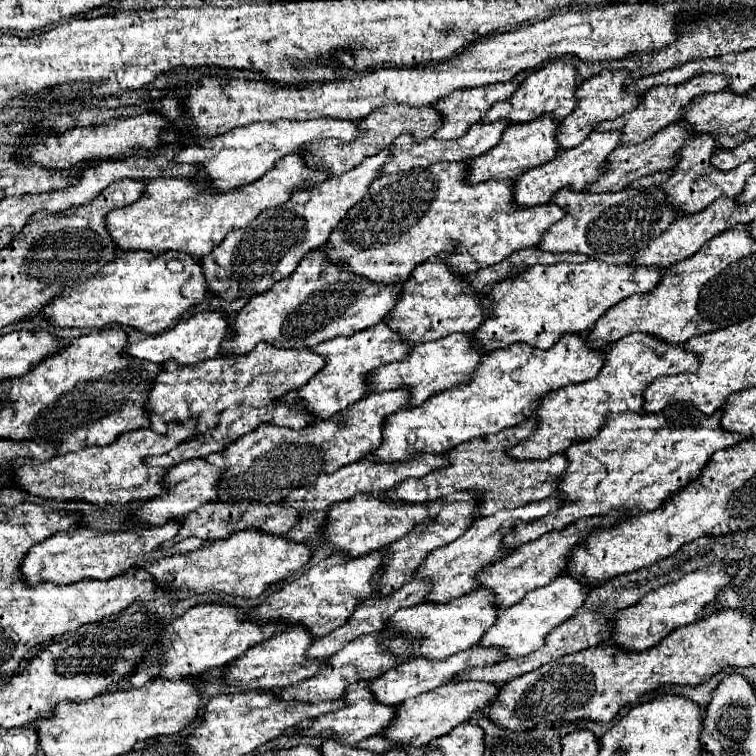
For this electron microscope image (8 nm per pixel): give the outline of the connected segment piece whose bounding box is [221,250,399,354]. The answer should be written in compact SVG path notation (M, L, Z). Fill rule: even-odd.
M313 250L299 262L297 270L289 278L275 282L271 290L253 296L245 304L245 308L231 320L233 332L237 332L237 336L233 336L233 340L227 340L221 346L221 354L249 354L257 342L267 342L281 350L289 350L289 348L309 348L337 336L351 336L381 322L397 302L397 296L399 296L399 284L383 286L383 284L373 284L369 280L361 280L361 276L347 272L343 266L339 268L339 264L329 262L329 258L325 260L325 254L321 250Z

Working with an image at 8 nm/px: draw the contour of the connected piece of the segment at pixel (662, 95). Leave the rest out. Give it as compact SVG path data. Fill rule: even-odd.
M699 74L691 80L687 80L685 84L679 84L679 86L655 86L651 88L649 92L643 94L643 98L639 100L639 104L615 118L615 120L607 120L607 122L601 122L595 126L597 132L607 132L607 130L619 130L621 132L621 146L629 146L629 144L641 144L645 142L649 136L653 136L655 132L659 132L661 128L669 126L669 124L675 124L681 120L681 112L685 108L685 104L689 104L689 100L701 96L701 94L709 94L709 92L719 92L727 86L727 78L723 74Z

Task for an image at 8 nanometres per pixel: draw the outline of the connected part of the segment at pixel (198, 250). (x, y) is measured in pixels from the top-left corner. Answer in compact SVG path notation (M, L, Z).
M291 154L277 160L277 164L263 174L263 178L229 192L201 192L189 178L155 178L145 186L141 200L109 212L105 218L105 228L109 228L117 250L123 252L145 250L159 256L167 250L177 250L193 258L201 258L219 246L231 228L243 228L263 210L287 202L293 192L315 186L325 178L325 172L307 168L301 154Z

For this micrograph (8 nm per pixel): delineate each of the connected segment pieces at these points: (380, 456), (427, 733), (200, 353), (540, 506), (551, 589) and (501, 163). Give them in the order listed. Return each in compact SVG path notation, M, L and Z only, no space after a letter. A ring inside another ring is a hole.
M565 334L549 350L513 344L505 350L491 352L483 356L467 384L443 390L441 394L431 396L419 408L403 408L401 412L385 418L381 448L365 456L365 460L395 464L409 462L419 452L445 454L465 440L517 426L525 418L533 416L541 396L569 384L591 380L599 374L603 360L603 352L591 350L585 338L579 334Z
M451 680L449 684L437 686L433 692L425 692L421 696L415 696L413 700L405 700L403 704L399 704L395 708L395 718L389 724L389 728L385 728L383 736L395 742L397 746L409 746L409 744L415 748L425 746L433 738L443 736L451 732L455 726L479 716L481 710L497 696L497 692L499 692L497 684Z
M199 312L189 320L179 320L167 332L149 336L145 340L139 340L137 344L127 344L127 348L123 348L123 356L131 356L131 358L135 356L139 360L147 360L155 364L163 364L167 360L175 360L181 366L197 364L197 362L215 358L219 354L219 344L229 336L231 332L229 332L227 316L223 316L221 312Z
M551 496L551 498L539 500L539 502L533 502L527 506L519 506L515 510L501 510L491 516L481 516L481 518L473 520L473 524L469 526L469 530L463 536L459 536L455 542L447 544L445 548L437 548L437 552L431 552L425 558L425 564L421 564L421 568L417 568L415 578L431 580L431 590L425 596L425 600L433 600L435 604L441 604L443 600L453 600L457 596L465 596L465 592L471 592L473 588L477 588L477 572L481 568L485 568L487 564L495 564L503 556L507 556L507 550L503 548L501 540L505 534L509 534L513 530L513 524L515 524L513 520L535 520L539 516L555 512L557 508L561 508L561 498Z
M565 574L557 576L547 586L541 586L541 588L525 594L525 598L519 600L517 604L503 608L501 616L497 616L497 624L493 624L493 628L489 628L489 632L485 632L485 636L477 642L477 646L501 648L501 652L505 652L505 656L511 660L535 652L537 648L543 646L545 636L553 628L557 628L559 624L569 620L573 616L573 612L577 608L581 608L583 600L587 596L587 590L589 590L587 586L579 584L571 576L565 576Z
M541 116L529 124L513 124L507 126L499 144L493 146L489 152L469 160L469 184L477 184L477 182L487 182L487 180L515 180L521 174L525 174L527 170L547 164L551 162L559 148L557 148L557 140L555 140L555 132L557 132L557 122L551 120L551 116Z

